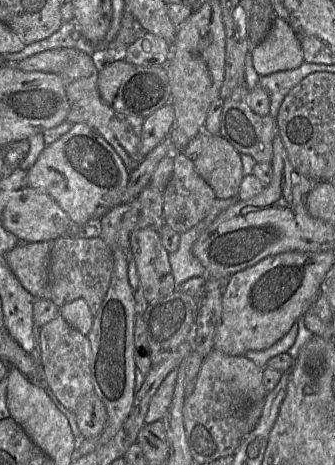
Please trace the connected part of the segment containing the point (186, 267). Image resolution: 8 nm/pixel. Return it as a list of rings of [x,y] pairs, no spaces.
[[[238,196],[228,199],[216,198],[209,214],[194,227],[181,234],[178,249],[169,254],[169,262],[177,288],[192,277],[207,277],[204,266],[193,255],[192,247],[200,234],[237,201]]]

